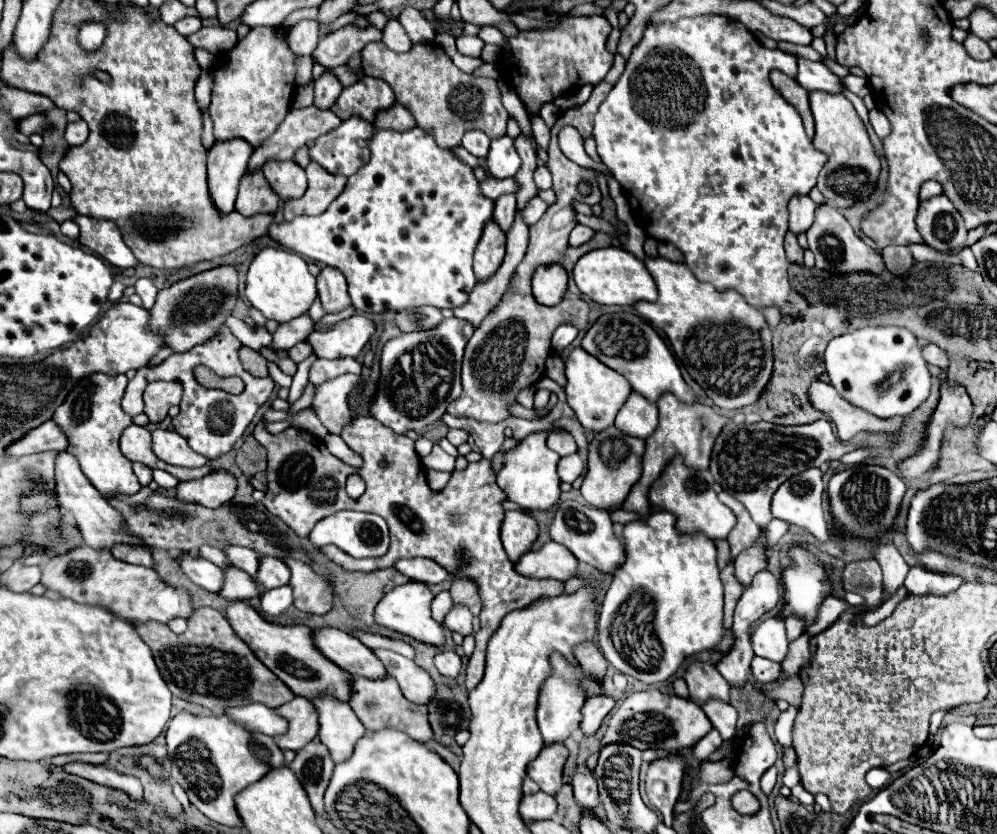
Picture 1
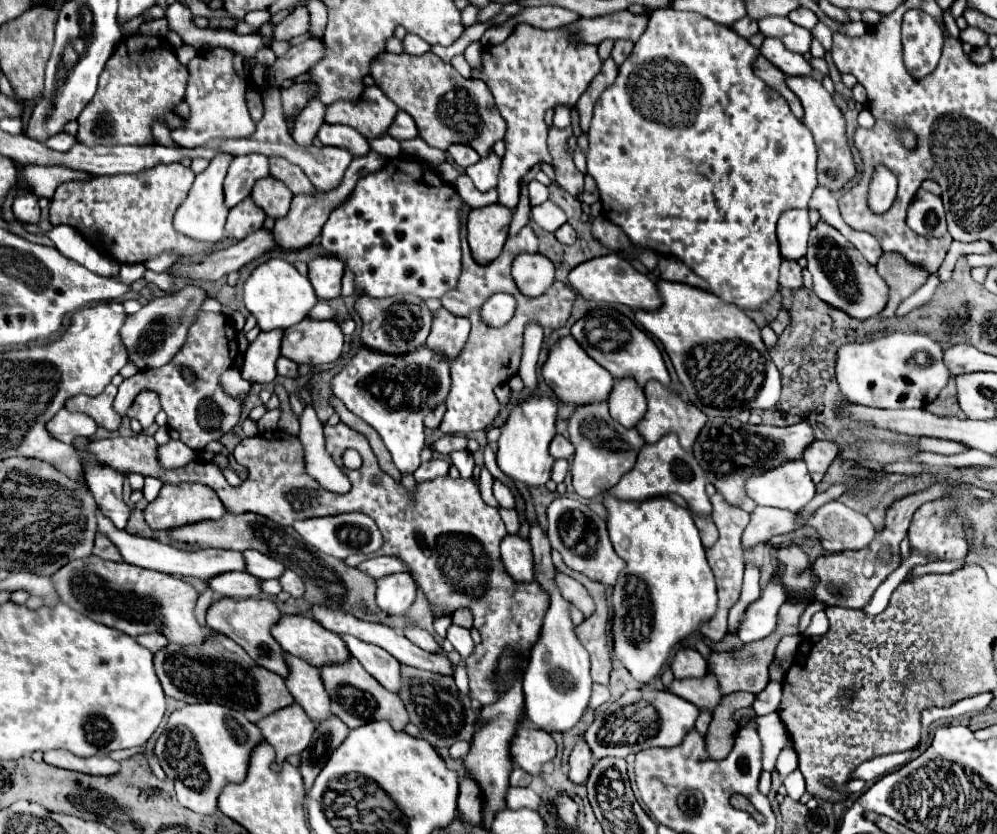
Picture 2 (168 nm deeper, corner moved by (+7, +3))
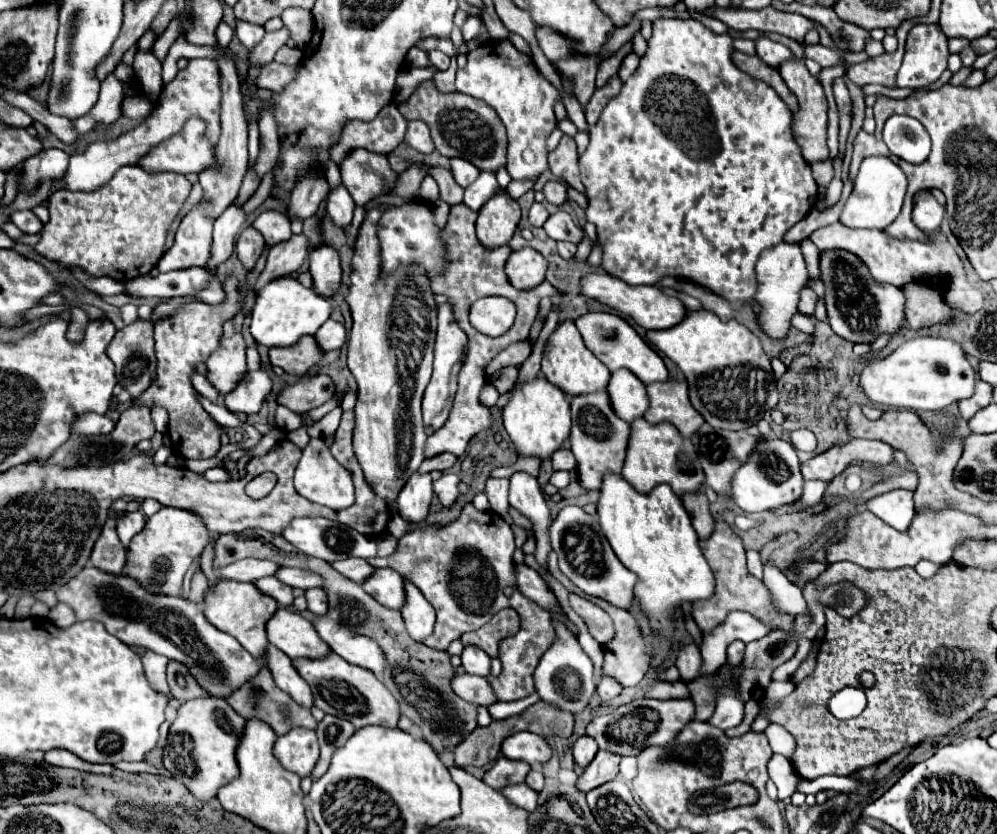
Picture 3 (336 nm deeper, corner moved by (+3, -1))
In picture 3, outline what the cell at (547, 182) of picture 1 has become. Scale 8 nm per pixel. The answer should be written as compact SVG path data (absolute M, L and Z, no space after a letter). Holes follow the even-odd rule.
M533 203L531 211L529 211L529 223L533 227L543 227L543 223L547 221L547 217L549 217L549 213L545 211L543 203Z

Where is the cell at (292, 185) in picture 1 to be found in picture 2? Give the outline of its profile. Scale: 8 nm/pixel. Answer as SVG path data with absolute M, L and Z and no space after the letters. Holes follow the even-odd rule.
M271 175L259 179L253 187L255 203L273 219L287 215L291 197L293 197L293 193L289 191L289 187Z

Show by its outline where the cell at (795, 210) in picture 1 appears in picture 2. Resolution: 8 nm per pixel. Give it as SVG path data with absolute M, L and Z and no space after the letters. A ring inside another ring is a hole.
M787 209L777 221L777 237L781 255L799 259L807 251L807 237L811 231L807 209Z

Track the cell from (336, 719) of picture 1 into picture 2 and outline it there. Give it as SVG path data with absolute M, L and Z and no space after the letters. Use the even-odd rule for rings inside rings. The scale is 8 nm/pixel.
M285 655L285 657L287 657L287 665L291 665L291 673L285 683L293 699L305 709L305 713L315 723L333 717L331 699L327 697L319 669L309 665L307 661L301 661L299 657L293 655Z

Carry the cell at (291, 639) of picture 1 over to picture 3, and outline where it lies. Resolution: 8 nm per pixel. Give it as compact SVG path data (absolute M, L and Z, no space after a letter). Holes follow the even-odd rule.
M219 579L217 585L209 587L205 593L205 617L219 631L235 637L247 651L253 653L255 659L261 659L269 641L265 633L265 623L277 611L277 601L265 593L261 593L253 583L239 583L231 579Z

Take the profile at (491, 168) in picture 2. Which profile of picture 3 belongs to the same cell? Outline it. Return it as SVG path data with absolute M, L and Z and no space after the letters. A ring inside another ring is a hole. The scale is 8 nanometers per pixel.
M483 171L467 189L465 189L465 197L463 197L463 205L467 205L471 211L479 211L483 207L485 201L489 201L495 191L499 189L499 183L495 179L493 173Z

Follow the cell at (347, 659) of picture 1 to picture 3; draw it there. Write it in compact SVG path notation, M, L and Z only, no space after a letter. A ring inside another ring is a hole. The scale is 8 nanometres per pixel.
M279 607L267 621L267 639L291 659L319 659L331 653L331 649L319 641L313 625L305 617L283 607Z

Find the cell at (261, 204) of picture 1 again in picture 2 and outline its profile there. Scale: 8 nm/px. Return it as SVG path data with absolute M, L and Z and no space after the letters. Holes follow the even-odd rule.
M245 197L241 203L237 203L235 207L231 207L229 217L227 217L227 235L235 237L235 239L243 239L247 233L261 229L263 227L263 219L265 213L261 207L255 205L253 197Z

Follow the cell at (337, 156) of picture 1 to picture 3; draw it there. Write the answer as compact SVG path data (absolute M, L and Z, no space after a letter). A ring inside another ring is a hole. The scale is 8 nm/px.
M343 185L329 191L329 197L327 197L327 213L329 213L329 217L333 219L333 223L343 233L351 225L353 207L355 207L355 201L351 201L351 195L347 193L347 189L343 189Z

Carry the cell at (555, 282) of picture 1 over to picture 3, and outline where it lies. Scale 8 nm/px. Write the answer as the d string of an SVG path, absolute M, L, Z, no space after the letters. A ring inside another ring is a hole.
M521 247L513 251L505 265L507 279L515 289L537 287L545 279L543 277L545 271L547 271L547 261L543 261L543 257L539 257L539 253L535 253L535 249L531 247Z

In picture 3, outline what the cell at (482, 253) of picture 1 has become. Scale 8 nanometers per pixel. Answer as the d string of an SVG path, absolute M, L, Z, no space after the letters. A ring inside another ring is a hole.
M499 189L481 209L477 217L477 237L485 247L501 247L513 237L521 211L515 199L505 189Z

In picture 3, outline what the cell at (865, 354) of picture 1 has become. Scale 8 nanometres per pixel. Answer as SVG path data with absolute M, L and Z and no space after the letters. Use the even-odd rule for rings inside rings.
M915 337L907 343L903 343L889 357L867 363L865 369L861 371L861 379L859 379L863 391L867 393L867 397L873 403L885 405L885 407L897 407L897 409L913 409L913 411L921 411L921 409L935 411L935 409L943 409L951 403L957 403L961 399L967 399L973 395L977 381L979 381L979 373L967 361L961 345L951 339L941 339L941 337Z

